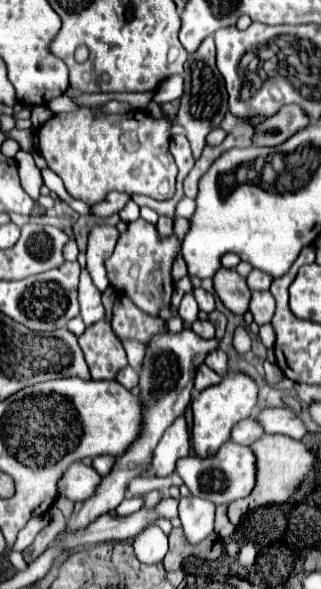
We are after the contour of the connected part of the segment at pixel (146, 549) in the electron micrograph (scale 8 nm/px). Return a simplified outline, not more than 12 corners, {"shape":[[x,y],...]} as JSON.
{"shape":[[149,526],[133,540],[143,564],[161,562],[167,554],[167,534]]}

